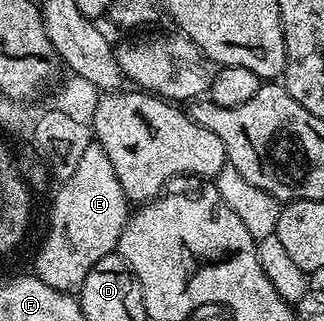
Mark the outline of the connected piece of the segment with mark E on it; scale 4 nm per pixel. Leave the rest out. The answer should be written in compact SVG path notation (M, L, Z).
M92 144L88 152L84 152L76 172L72 172L72 176L68 176L68 180L57 188L58 195L50 206L50 227L47 228L46 239L34 258L32 270L40 280L44 280L44 284L63 292L74 292L101 258L117 251L122 230L126 227L128 199L124 188L120 188L120 180L116 180L116 172L112 168L112 162L108 160L108 152L104 152L104 148L97 144Z

